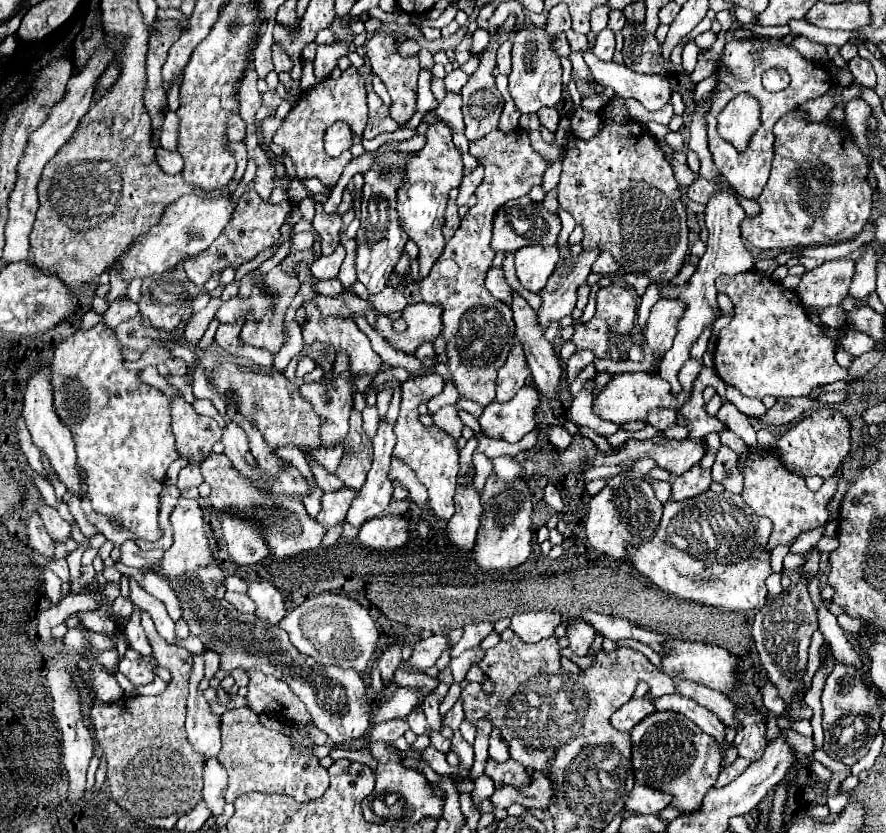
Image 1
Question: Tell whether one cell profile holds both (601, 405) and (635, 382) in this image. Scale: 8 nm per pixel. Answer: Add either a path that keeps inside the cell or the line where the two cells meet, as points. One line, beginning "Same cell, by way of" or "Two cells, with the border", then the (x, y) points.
Same cell, by way of (618, 391)

